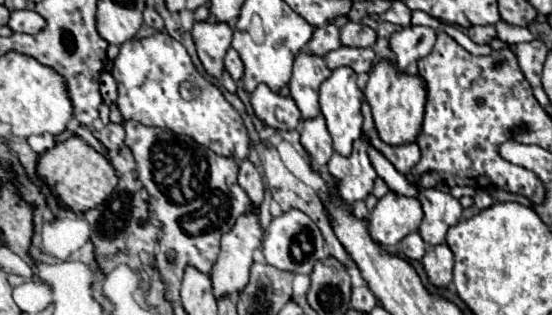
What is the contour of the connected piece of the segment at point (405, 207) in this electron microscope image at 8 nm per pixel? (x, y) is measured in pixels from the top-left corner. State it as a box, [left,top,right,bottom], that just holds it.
[370,191,422,247]

